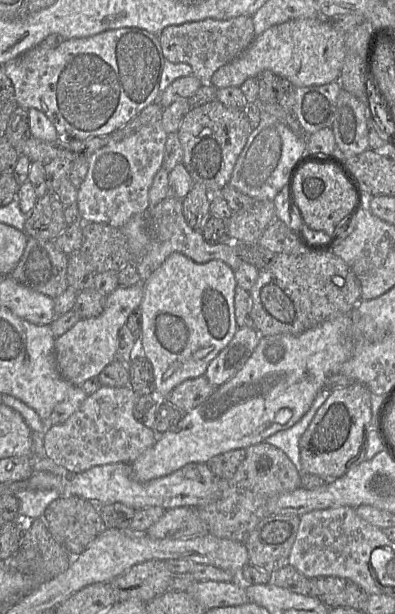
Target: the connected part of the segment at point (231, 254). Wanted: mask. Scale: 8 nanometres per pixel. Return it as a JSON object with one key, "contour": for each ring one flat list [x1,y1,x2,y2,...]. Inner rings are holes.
{"contour":[[168,196,157,205,147,211,150,225,150,244,147,253,135,262,136,269,140,275,141,281,145,281,156,269,158,269,169,255,179,252,192,259,194,262,202,264,211,260,221,260,225,262,233,271,235,271,243,262,236,254,230,241,210,244,202,233,191,228,183,215,182,200]]}

